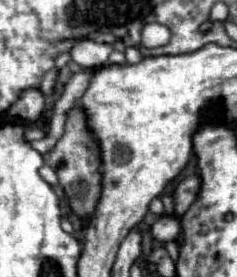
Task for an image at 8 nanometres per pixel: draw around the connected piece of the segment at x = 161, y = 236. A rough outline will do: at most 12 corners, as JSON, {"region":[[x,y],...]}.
{"region":[[160,216],[152,224],[152,236],[166,244],[180,234],[180,222]]}

